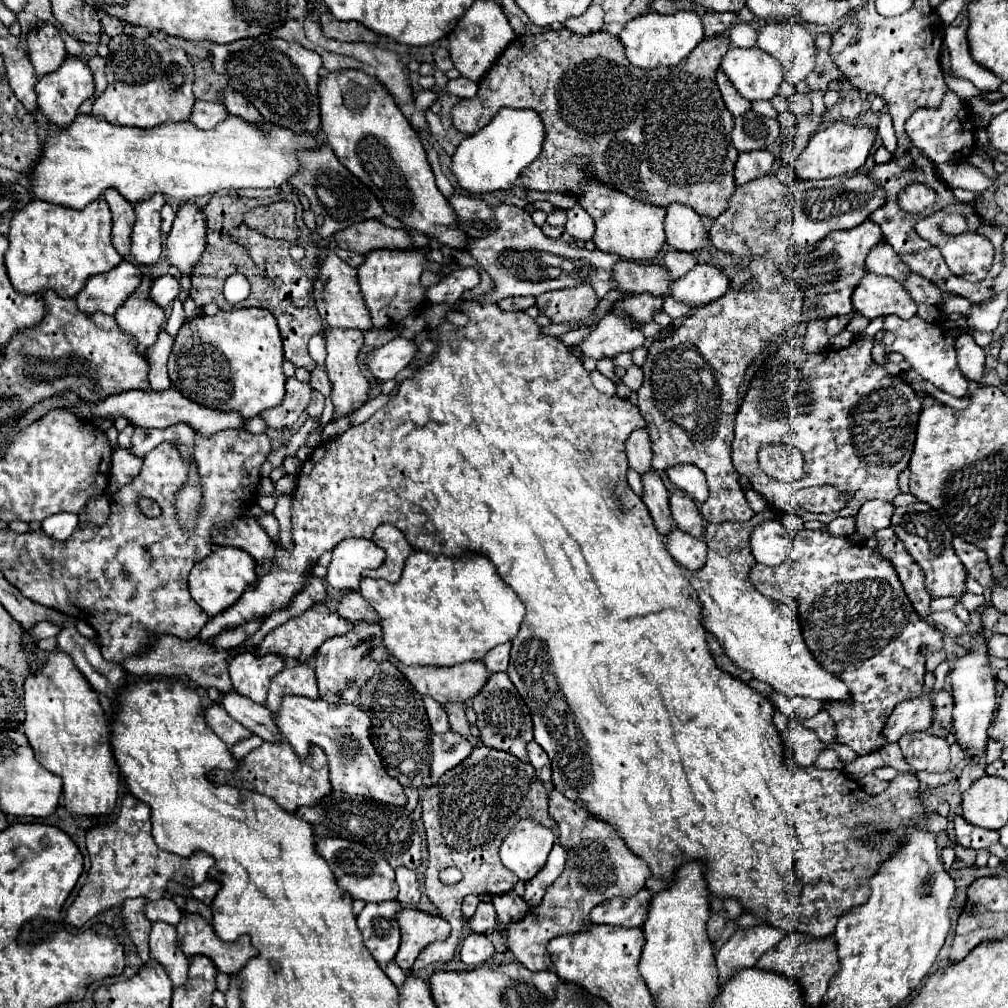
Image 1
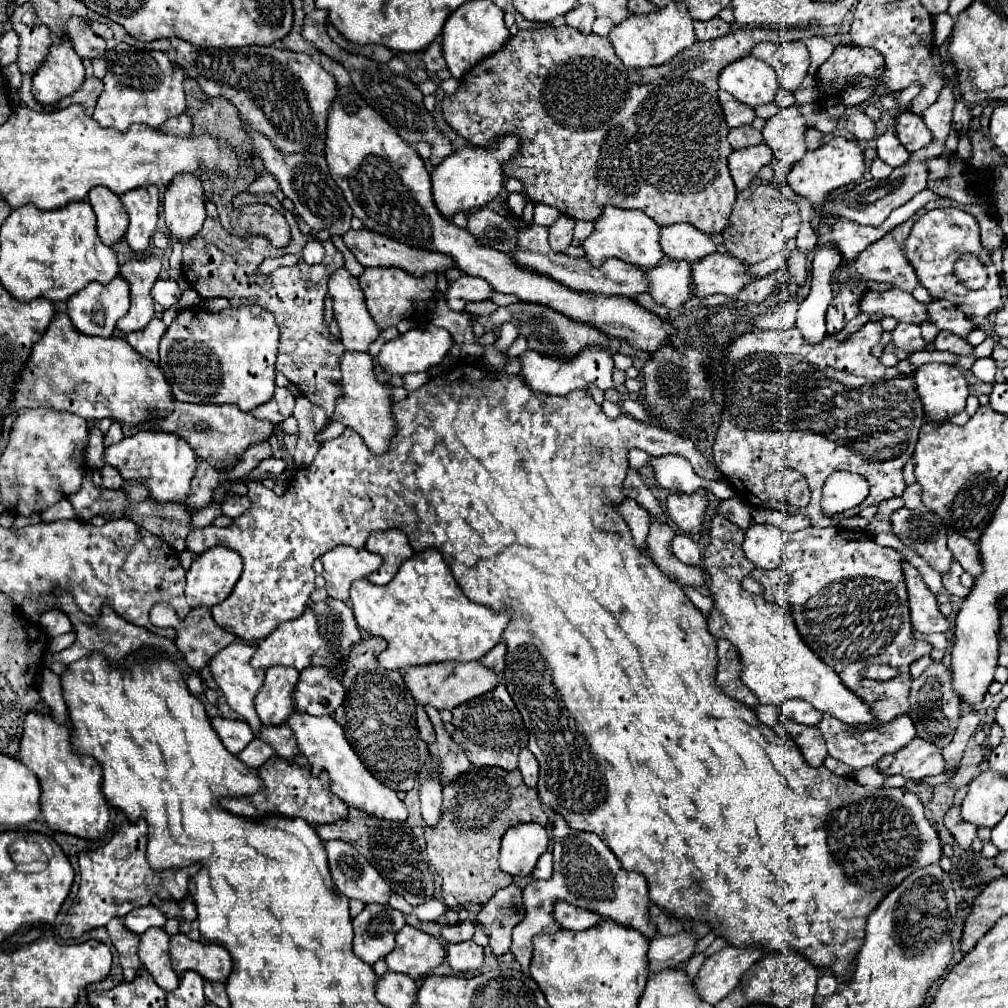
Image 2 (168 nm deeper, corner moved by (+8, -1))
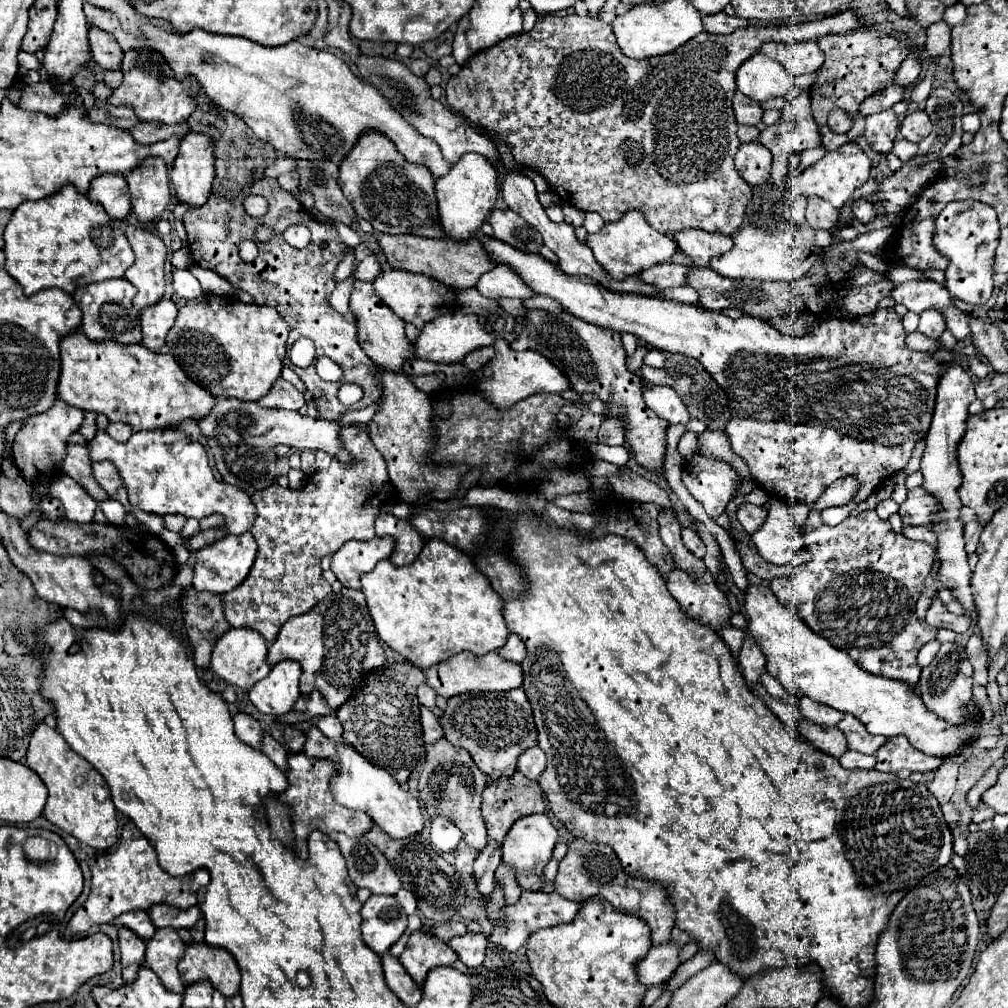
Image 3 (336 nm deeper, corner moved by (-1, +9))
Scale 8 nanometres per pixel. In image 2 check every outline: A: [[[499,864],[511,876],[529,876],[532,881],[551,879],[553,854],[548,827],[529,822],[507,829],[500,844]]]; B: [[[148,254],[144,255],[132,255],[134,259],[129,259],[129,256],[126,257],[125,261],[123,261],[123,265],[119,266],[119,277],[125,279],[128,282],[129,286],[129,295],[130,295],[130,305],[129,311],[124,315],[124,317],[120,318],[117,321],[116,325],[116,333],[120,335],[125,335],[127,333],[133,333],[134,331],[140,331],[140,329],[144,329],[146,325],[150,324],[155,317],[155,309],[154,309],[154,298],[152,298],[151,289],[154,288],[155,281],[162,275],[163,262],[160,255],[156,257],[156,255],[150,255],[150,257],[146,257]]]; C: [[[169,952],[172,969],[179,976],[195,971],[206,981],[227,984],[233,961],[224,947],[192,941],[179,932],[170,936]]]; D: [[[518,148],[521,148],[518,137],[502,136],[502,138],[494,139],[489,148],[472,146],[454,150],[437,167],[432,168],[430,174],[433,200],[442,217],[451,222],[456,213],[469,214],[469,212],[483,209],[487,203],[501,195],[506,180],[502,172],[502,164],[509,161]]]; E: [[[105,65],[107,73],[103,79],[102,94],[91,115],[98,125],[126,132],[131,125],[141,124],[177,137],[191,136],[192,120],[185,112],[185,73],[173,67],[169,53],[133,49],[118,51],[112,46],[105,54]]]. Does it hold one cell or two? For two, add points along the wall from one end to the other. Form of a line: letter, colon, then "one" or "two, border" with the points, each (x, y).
A: two, border (549, 849), (537, 859), (530, 876)
B: one
C: one
D: one
E: two, border (184, 112), (166, 119), (156, 127)

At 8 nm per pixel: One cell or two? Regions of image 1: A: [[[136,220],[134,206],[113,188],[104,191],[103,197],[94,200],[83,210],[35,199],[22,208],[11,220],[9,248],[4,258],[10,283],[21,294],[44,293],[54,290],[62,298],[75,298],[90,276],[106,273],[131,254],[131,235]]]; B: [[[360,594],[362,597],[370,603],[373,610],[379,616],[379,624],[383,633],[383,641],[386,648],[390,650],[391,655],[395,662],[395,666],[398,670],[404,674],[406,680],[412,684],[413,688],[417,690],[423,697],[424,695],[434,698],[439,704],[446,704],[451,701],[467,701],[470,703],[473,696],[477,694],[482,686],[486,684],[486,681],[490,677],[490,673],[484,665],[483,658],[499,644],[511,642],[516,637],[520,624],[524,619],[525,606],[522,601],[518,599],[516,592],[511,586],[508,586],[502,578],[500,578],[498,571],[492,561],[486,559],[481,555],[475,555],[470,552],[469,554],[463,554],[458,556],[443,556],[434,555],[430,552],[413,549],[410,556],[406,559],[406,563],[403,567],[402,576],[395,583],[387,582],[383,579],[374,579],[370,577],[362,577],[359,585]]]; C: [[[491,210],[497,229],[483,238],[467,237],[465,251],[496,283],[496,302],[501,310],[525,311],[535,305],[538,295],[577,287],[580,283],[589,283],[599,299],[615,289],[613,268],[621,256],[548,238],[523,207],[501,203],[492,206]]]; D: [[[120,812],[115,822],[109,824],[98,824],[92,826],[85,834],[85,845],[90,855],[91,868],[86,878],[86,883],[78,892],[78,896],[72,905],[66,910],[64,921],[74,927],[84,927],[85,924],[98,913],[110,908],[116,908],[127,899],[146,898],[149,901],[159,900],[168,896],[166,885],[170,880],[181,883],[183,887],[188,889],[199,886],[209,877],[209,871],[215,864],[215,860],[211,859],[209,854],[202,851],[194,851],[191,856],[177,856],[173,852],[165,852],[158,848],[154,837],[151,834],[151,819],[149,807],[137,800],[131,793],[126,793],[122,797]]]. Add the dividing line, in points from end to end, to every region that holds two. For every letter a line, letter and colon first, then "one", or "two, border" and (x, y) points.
A: two, border (103, 196), (111, 212), (111, 245), (123, 258)
B: two, border (482, 661), (478, 659), (465, 660), (449, 666), (405, 665), (398, 661), (395, 662)
C: two, border (535, 296), (509, 296), (503, 297), (499, 302)
D: one

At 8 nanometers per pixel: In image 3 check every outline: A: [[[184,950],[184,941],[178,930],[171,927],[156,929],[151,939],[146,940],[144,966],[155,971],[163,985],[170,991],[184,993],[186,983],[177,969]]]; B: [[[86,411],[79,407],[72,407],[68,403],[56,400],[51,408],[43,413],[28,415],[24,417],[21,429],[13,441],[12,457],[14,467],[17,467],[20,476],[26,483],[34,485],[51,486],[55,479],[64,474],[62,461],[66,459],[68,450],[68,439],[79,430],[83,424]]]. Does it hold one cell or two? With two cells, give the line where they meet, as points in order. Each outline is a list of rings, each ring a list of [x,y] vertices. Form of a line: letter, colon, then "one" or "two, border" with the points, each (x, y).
A: one
B: one

